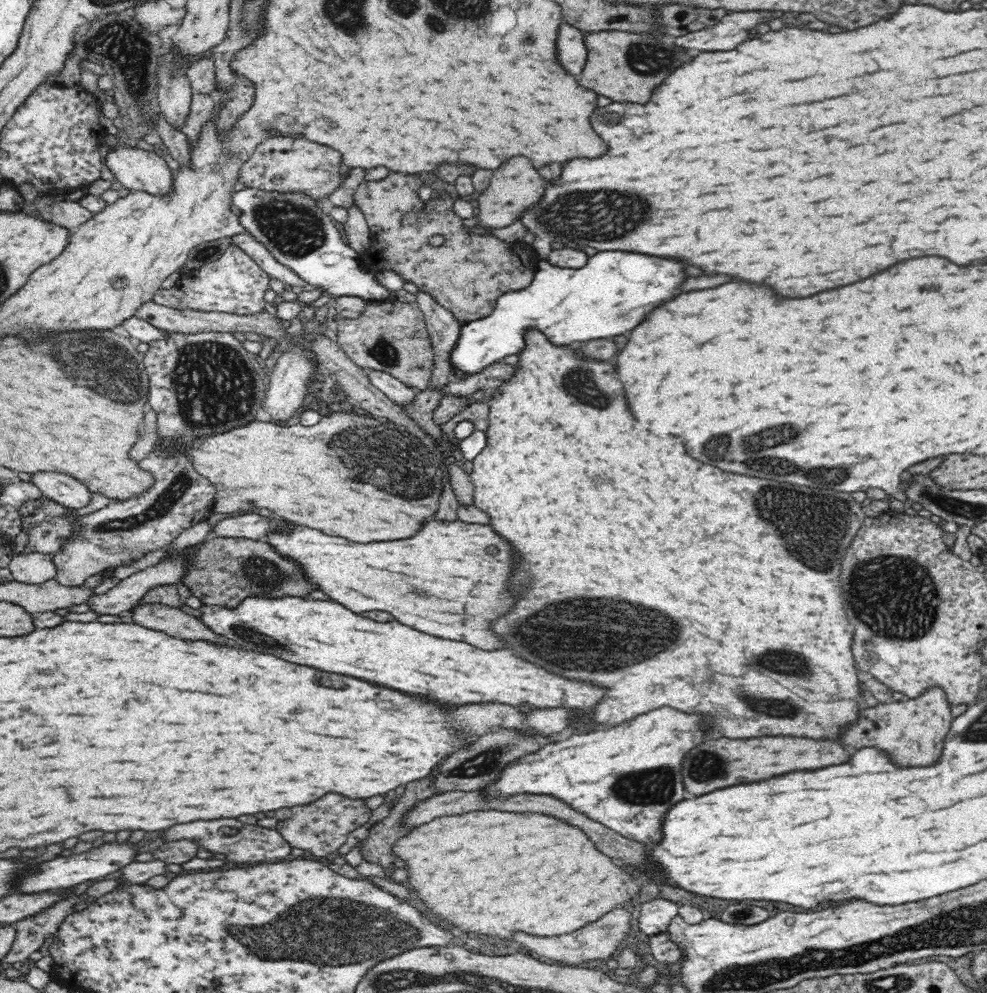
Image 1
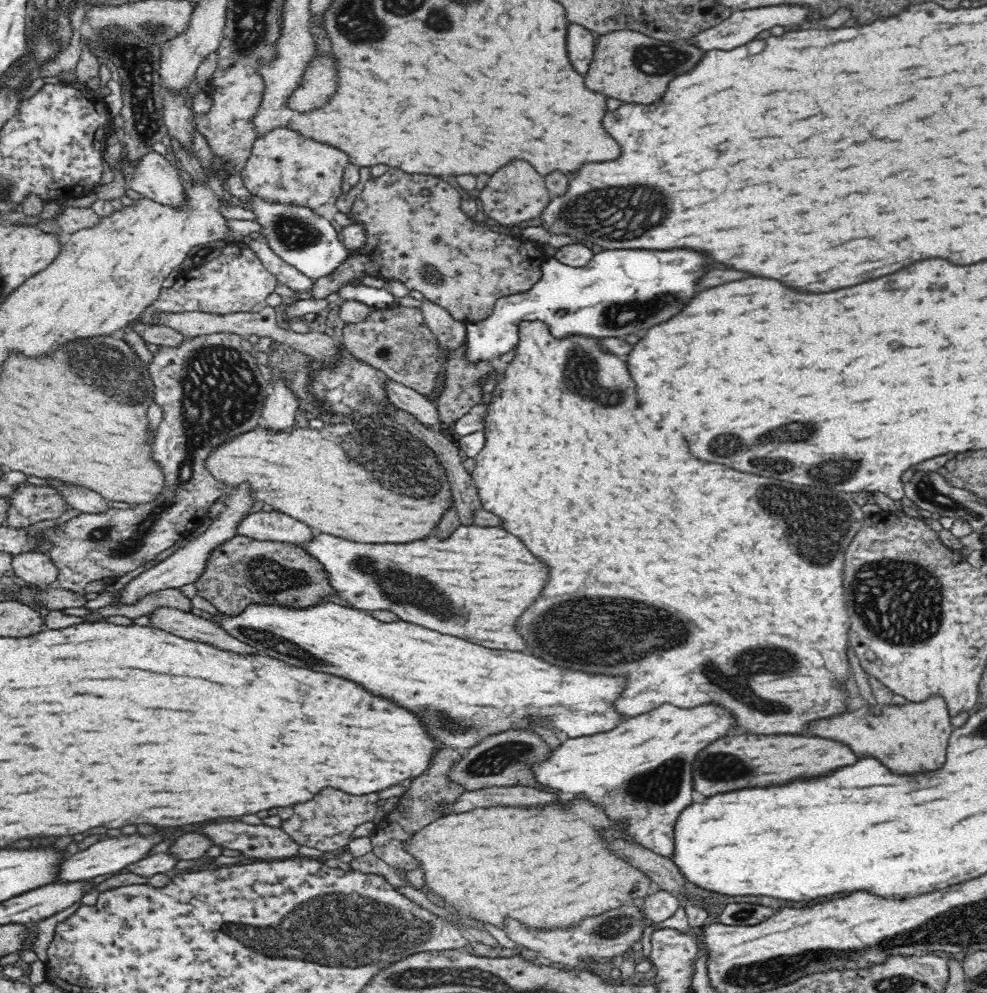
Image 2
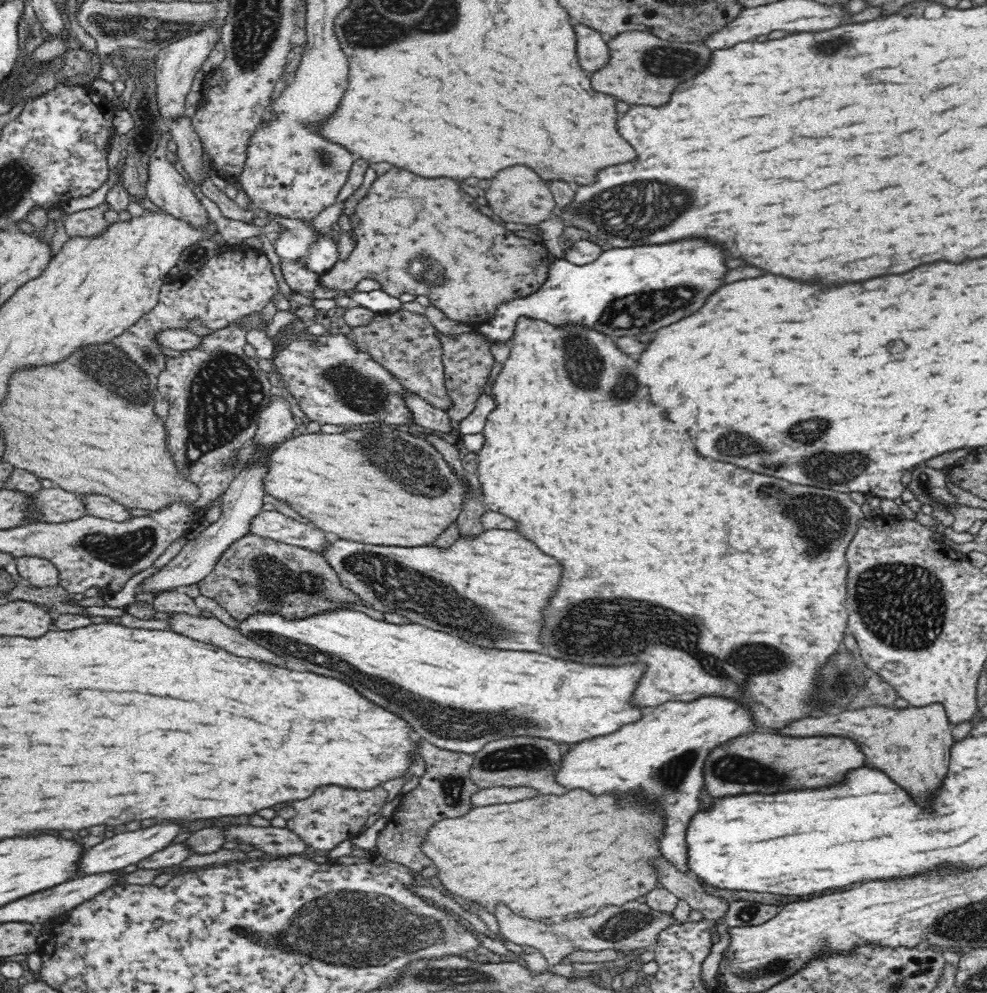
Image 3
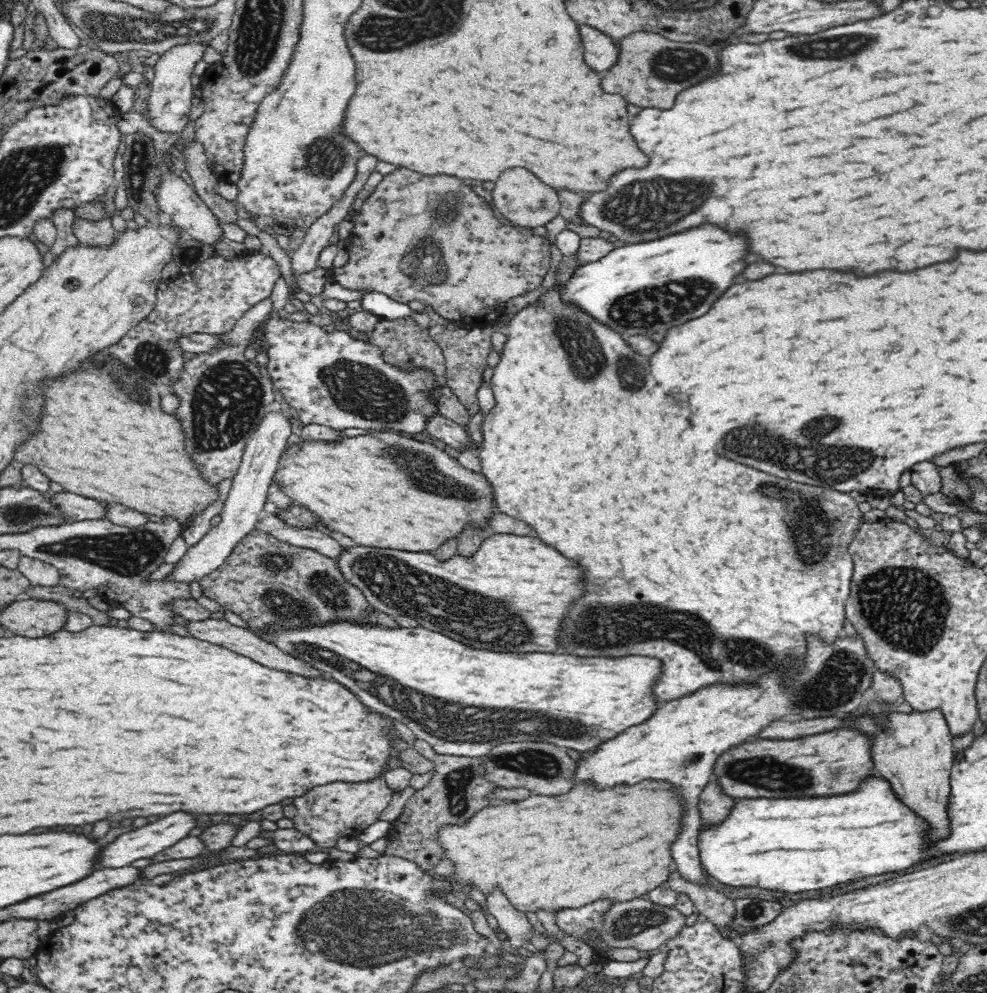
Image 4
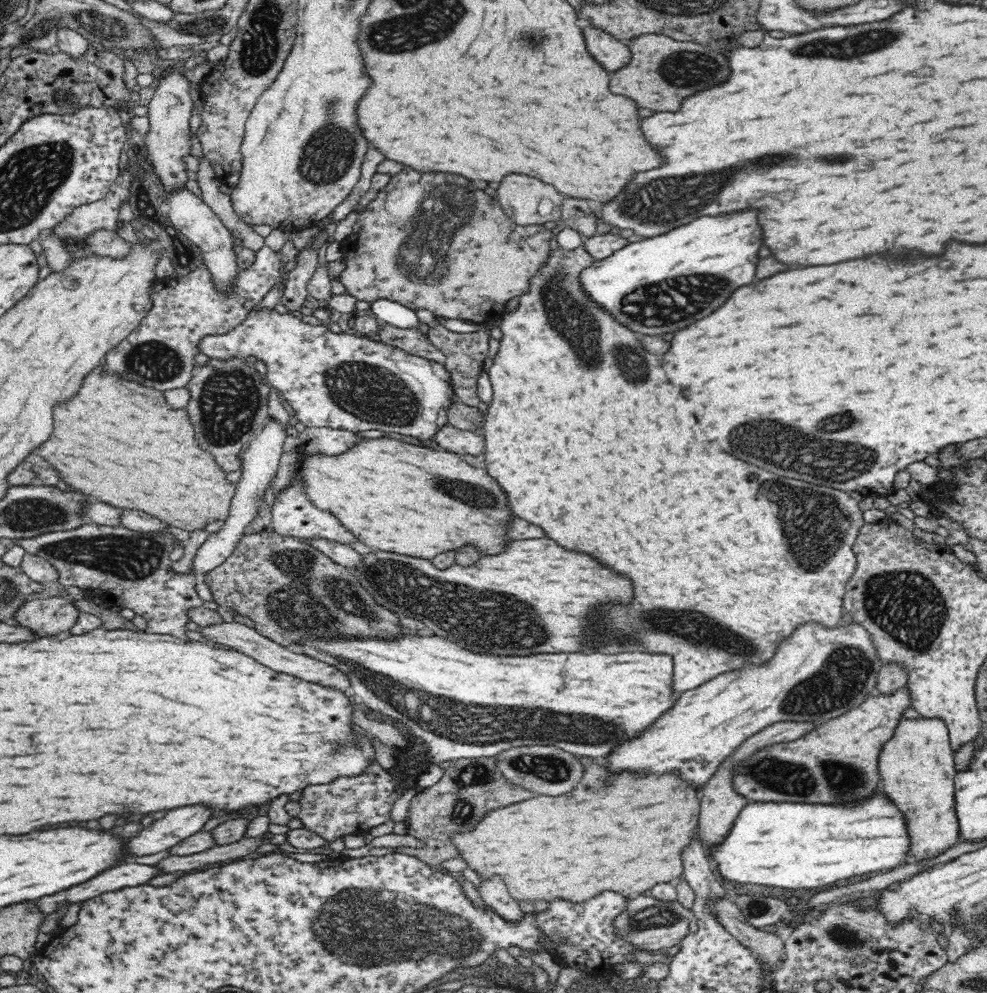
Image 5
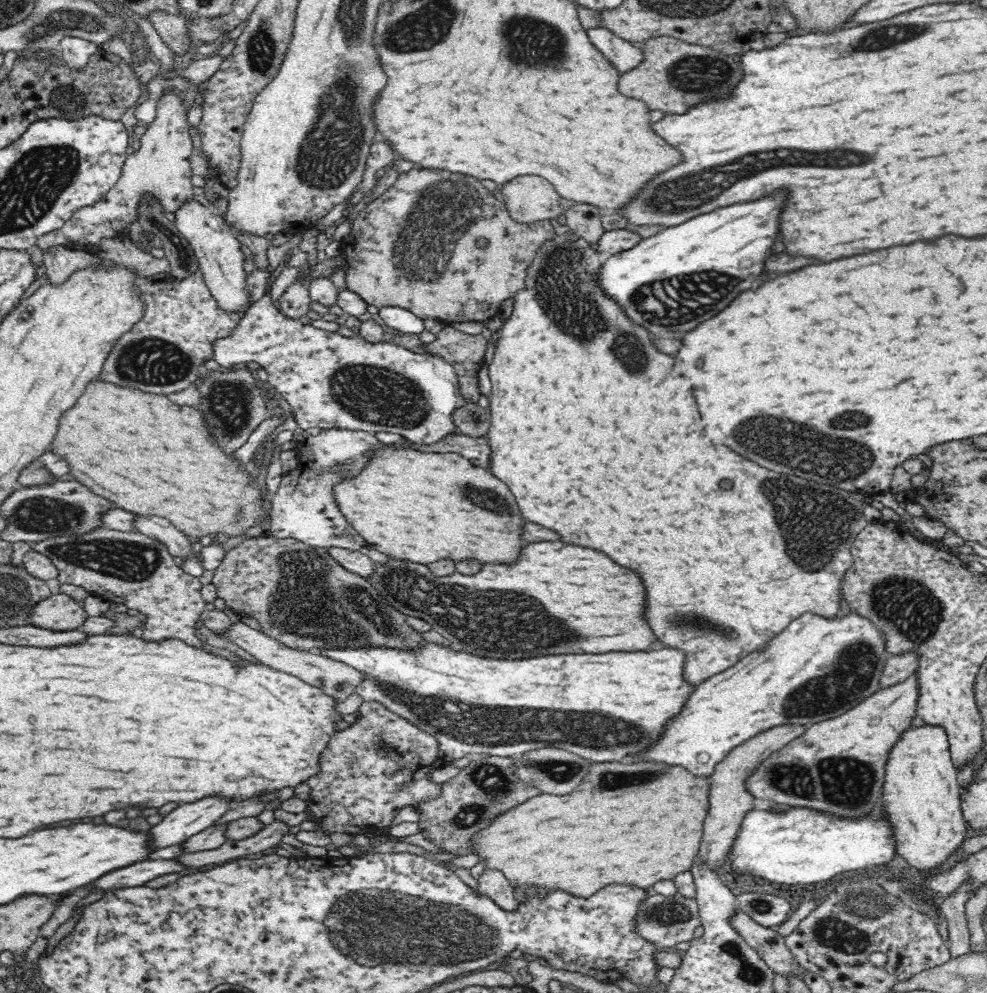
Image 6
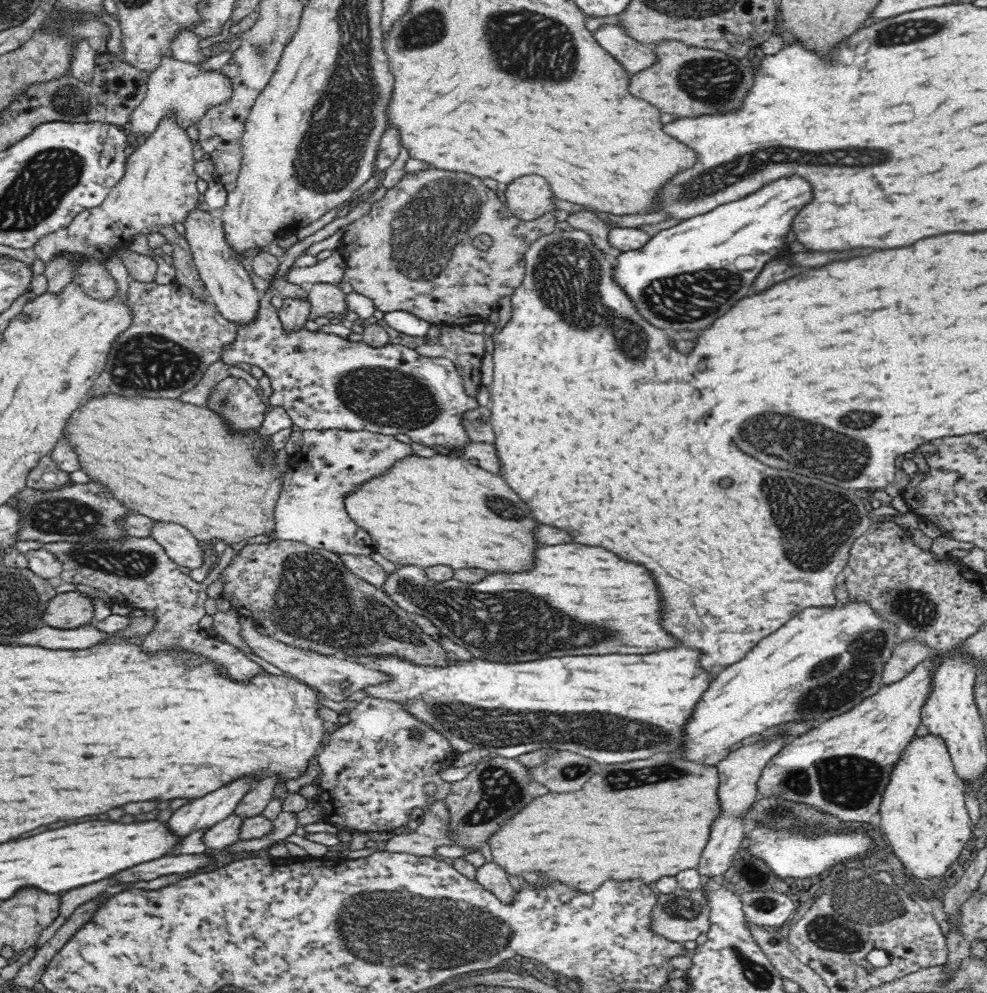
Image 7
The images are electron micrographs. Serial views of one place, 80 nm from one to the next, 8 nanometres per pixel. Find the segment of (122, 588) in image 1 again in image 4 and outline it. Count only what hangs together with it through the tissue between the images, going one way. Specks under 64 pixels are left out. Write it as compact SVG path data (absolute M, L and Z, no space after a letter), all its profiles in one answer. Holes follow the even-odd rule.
M273 406L269 412L266 412L264 419L260 422L259 428L256 428L254 436L250 438L242 464L238 468L238 474L232 480L232 490L224 502L220 514L220 522L212 526L210 530L195 544L186 548L186 553L176 562L172 572L164 576L164 583L168 581L180 581L189 584L196 582L208 576L212 571L217 570L232 553L232 550L238 542L250 532L256 529L256 522L262 517L264 504L267 502L268 486L273 482L272 476L276 474L278 458L283 456L282 452L286 450L288 438L292 434L292 423L290 416L278 406Z

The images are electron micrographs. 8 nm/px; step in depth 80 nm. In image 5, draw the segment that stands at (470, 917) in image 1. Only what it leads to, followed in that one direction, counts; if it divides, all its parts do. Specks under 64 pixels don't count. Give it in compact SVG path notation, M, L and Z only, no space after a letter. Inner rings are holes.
M572 754L584 766L584 774L580 782L566 794L560 796L546 796L535 794L532 798L528 798L516 804L508 804L490 810L482 816L482 820L472 828L472 830L462 830L450 836L450 841L456 849L458 849L458 857L462 856L468 864L468 868L472 868L474 872L480 874L482 880L488 880L494 876L500 876L506 886L508 892L514 900L518 902L532 902L532 900L546 900L546 903L552 902L572 902L582 903L588 902L594 896L598 896L600 892L606 890L616 892L624 896L627 900L635 895L641 895L646 890L650 890L653 886L660 883L673 883L682 875L682 862L680 862L680 850L690 842L692 834L696 832L698 826L698 812L700 812L700 798L696 796L698 792L694 790L694 786L690 786L688 782L682 782L678 774L665 775L632 775L632 773L620 773L619 775L608 775L604 765L602 765L602 757L588 758L588 756L578 756Z

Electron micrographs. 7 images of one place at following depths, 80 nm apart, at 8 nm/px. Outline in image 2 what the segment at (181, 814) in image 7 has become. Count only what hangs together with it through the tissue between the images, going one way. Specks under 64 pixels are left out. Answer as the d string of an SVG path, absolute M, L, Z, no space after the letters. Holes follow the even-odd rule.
M152 834L152 836L120 836L120 838L108 838L102 842L92 844L88 850L72 854L68 858L64 858L62 866L58 868L58 882L73 883L86 881L88 878L96 878L96 876L104 876L104 874L117 874L124 870L128 864L132 864L138 860L142 860L146 856L146 852L158 844L162 840L160 834Z

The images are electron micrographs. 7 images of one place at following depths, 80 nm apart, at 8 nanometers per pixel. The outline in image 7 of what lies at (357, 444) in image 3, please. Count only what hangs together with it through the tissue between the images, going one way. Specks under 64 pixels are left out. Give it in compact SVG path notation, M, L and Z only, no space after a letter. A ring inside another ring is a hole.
M436 454L430 458L411 456L398 460L386 472L380 472L345 497L344 509L374 541L378 553L394 565L422 568L446 565L454 568L482 568L488 572L522 572L534 564L534 550L538 542L532 530L538 526L530 518L528 506L500 477L470 464L469 460L454 454Z

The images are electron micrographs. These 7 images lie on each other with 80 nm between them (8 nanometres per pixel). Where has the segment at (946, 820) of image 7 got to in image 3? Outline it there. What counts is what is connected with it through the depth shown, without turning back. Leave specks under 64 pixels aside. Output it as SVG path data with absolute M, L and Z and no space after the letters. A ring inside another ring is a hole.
M939 702L928 706L895 708L876 704L860 710L846 710L822 718L804 718L790 724L782 734L786 736L840 736L852 738L866 756L870 766L884 770L904 790L914 794L918 804L928 806L926 796L942 786L950 764L950 746L954 742L952 724Z

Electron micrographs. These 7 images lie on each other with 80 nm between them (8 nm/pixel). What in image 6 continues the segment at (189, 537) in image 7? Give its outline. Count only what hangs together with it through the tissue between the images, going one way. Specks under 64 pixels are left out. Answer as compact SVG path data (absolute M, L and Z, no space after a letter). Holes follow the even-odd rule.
M134 514L132 525L136 531L144 533L146 536L161 540L170 550L172 557L182 559L188 556L190 552L190 542L186 534L178 530L174 524L162 517Z

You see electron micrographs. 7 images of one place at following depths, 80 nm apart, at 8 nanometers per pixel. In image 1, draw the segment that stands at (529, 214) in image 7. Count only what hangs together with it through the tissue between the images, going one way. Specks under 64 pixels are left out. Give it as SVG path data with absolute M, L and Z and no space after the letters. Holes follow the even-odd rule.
M514 156L506 160L498 170L493 170L490 184L475 198L475 215L478 217L476 226L492 229L512 224L524 210L542 198L544 186L546 186L544 178L536 172L528 158Z

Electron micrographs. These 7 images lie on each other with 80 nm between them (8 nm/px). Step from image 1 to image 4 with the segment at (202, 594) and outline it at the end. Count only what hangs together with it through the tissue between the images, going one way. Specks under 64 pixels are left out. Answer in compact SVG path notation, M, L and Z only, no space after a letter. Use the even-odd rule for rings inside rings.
M254 529L248 536L242 538L234 546L230 557L217 570L200 579L199 585L203 589L204 596L240 616L251 628L260 628L260 626L298 628L298 626L322 624L330 620L370 622L368 610L374 610L360 589L342 577L342 571L339 570L334 559L310 548L292 546L258 529Z

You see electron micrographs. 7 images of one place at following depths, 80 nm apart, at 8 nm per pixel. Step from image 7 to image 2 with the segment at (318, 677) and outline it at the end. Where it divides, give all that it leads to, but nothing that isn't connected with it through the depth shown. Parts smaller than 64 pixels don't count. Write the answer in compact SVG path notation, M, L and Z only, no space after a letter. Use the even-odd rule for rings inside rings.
M162 606L148 612L149 625L162 630L168 630L170 634L178 634L182 638L208 642L212 646L218 646L222 650L232 650L240 654L258 654L254 648L248 648L246 644L240 644L236 638L226 634L212 619L204 619L190 611Z

